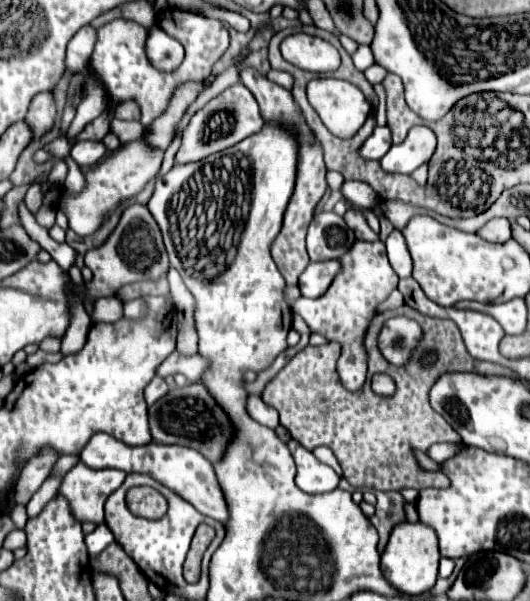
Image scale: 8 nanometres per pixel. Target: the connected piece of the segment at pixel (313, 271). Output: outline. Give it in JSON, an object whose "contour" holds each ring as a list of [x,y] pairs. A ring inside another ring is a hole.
{"contour":[[[327,260],[327,262],[311,262],[307,270],[299,278],[299,288],[301,294],[307,298],[319,298],[327,292],[331,286],[333,278],[341,270],[341,264],[337,260]]]}

